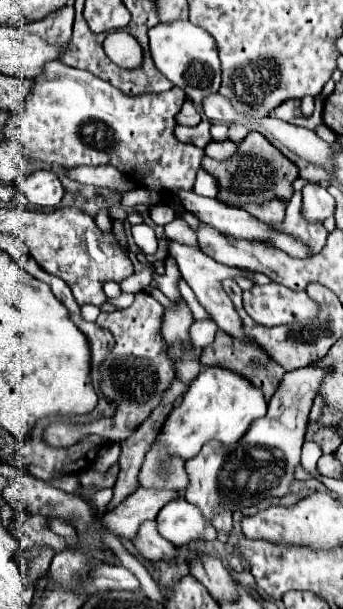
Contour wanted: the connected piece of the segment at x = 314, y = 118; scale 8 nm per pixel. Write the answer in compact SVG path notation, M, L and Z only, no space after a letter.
M315 97L315 111L313 111L313 115L311 117L295 118L291 123L315 131L319 125L323 125L323 105L325 105L325 99L323 97Z

